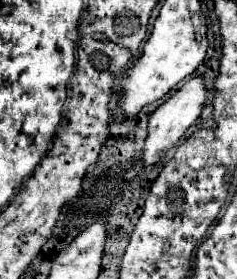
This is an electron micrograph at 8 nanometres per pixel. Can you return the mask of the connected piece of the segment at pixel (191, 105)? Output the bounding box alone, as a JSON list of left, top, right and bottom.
[142,76,206,166]

